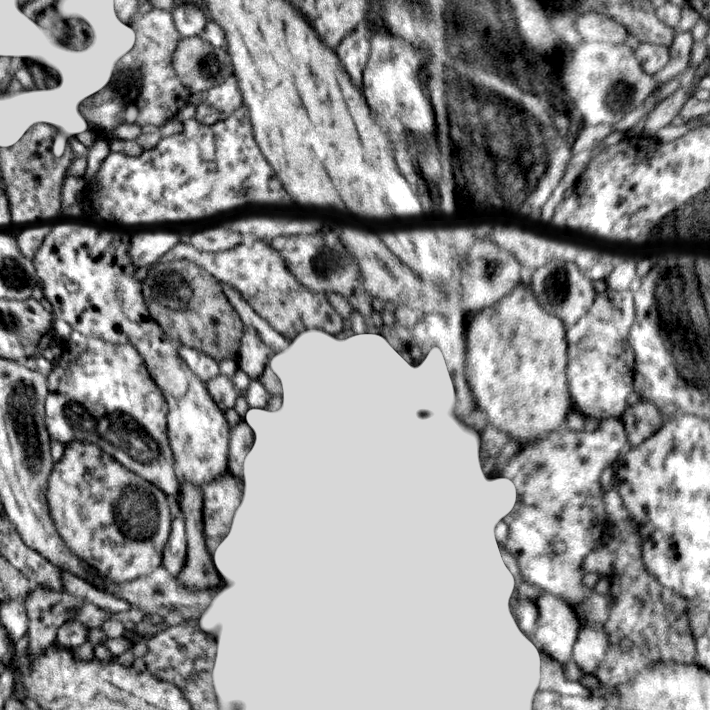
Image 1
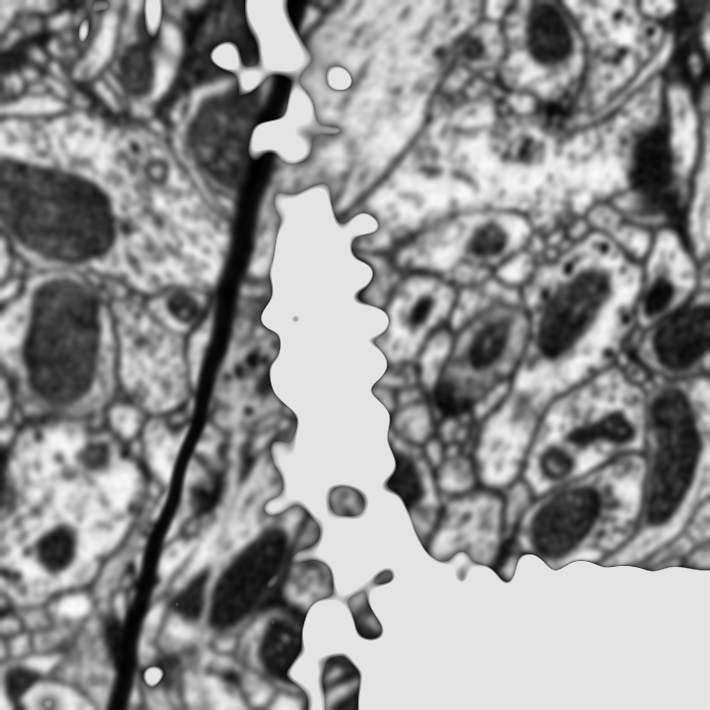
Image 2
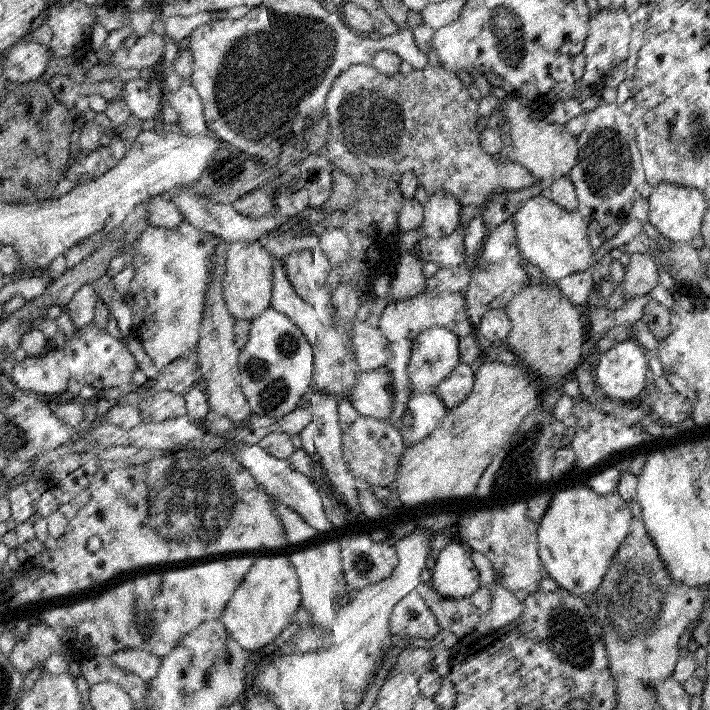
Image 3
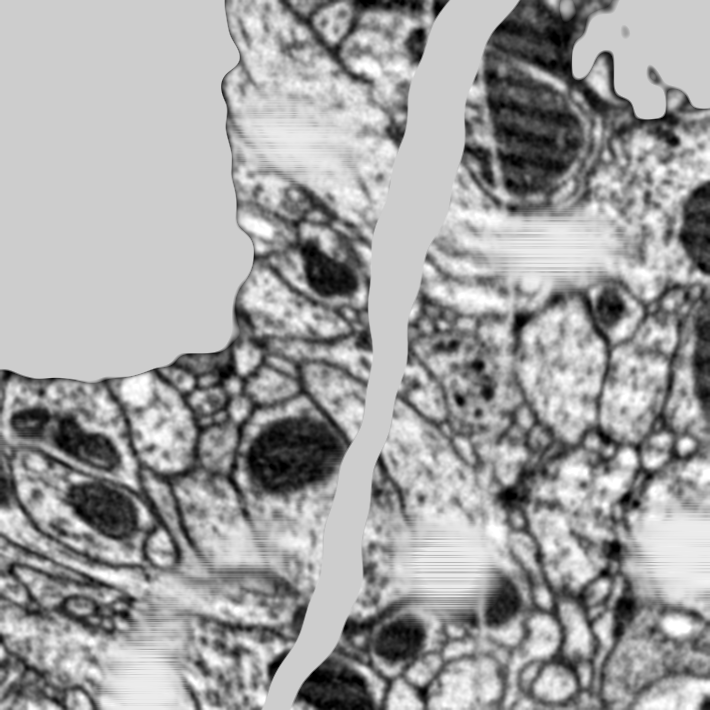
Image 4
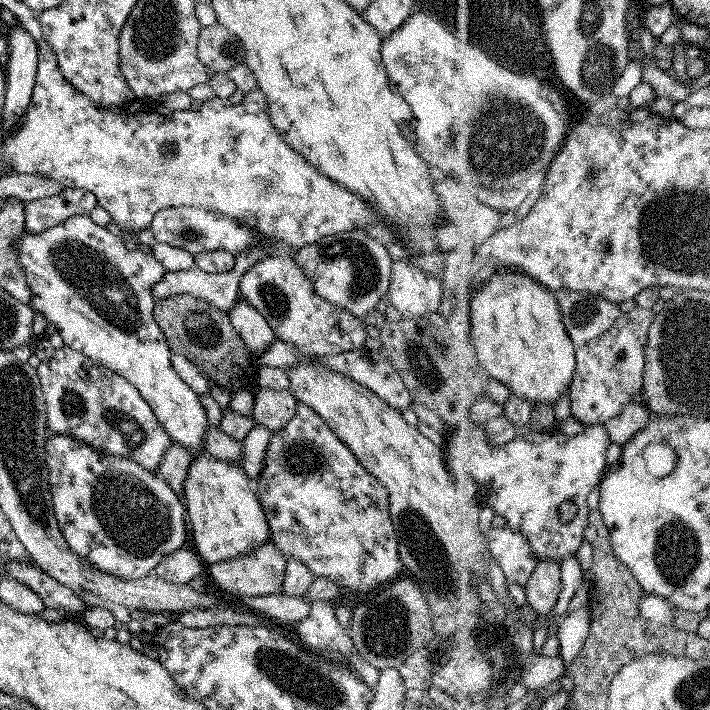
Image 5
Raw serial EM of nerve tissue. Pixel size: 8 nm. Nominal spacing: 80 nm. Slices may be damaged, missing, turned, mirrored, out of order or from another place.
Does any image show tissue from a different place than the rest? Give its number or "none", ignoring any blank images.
3

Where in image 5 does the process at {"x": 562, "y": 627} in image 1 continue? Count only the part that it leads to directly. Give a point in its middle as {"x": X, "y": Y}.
{"x": 545, "y": 587}

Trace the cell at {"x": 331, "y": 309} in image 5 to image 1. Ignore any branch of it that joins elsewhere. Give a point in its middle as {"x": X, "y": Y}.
{"x": 258, "y": 272}

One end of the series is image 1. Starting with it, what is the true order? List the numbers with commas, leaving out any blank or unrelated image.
1, 4, 2, 5

